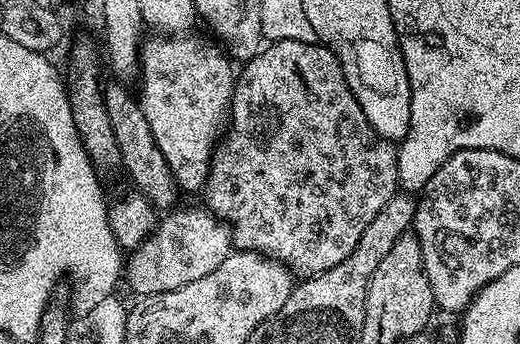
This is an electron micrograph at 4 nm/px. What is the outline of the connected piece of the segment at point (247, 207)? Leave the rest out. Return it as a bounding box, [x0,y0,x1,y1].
[202,40,398,279]

